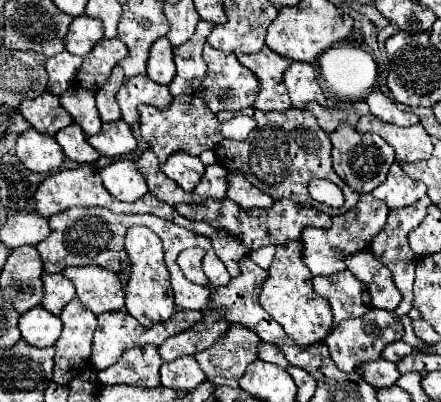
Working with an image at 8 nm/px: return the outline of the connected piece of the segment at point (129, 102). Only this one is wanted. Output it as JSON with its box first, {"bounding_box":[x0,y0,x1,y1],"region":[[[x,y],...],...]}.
{"bounding_box":[117,75,171,125],"region":[[[137,75],[127,79],[119,93],[117,93],[117,103],[123,113],[123,121],[127,125],[137,125],[139,123],[139,111],[137,107],[141,103],[145,105],[155,105],[159,109],[165,109],[171,103],[171,93],[165,85],[153,83],[147,75]]]}

